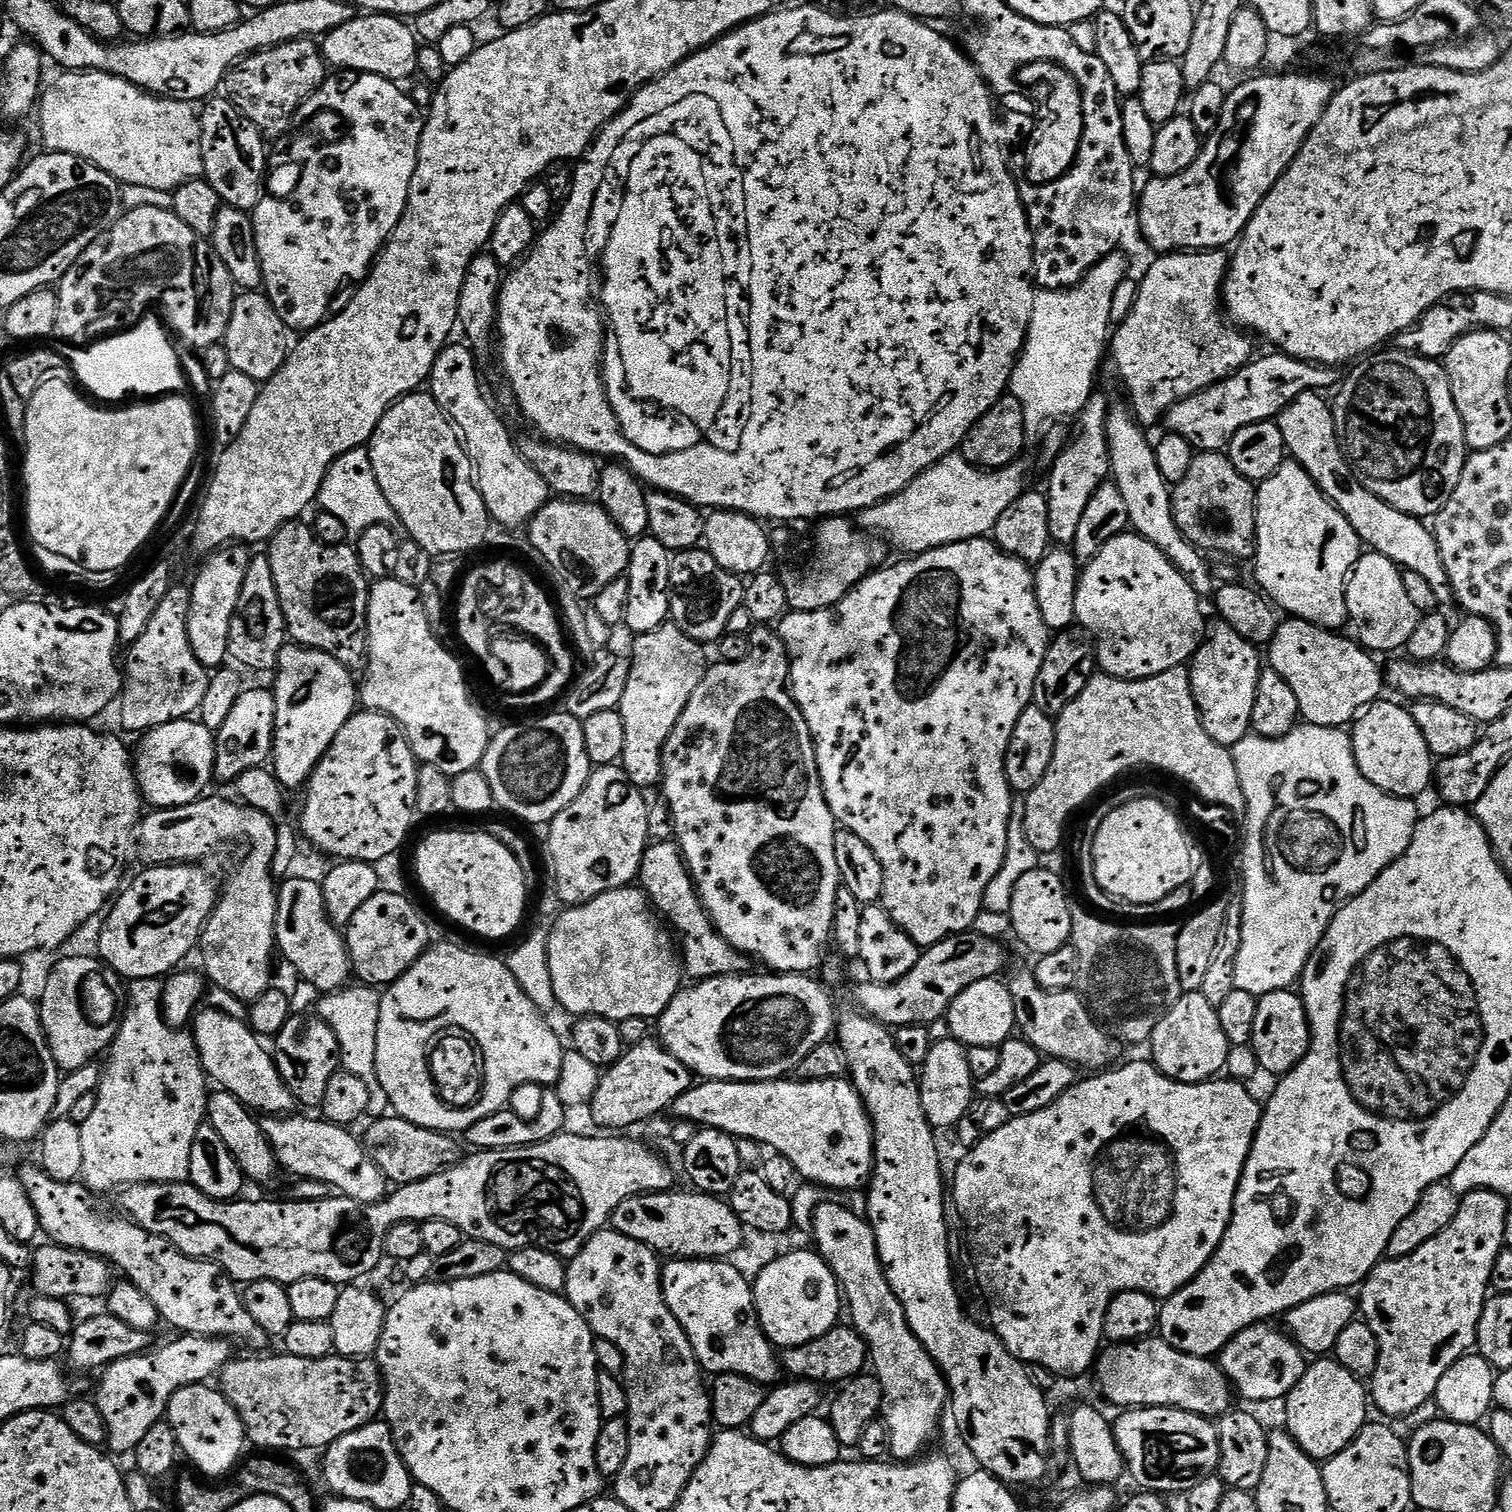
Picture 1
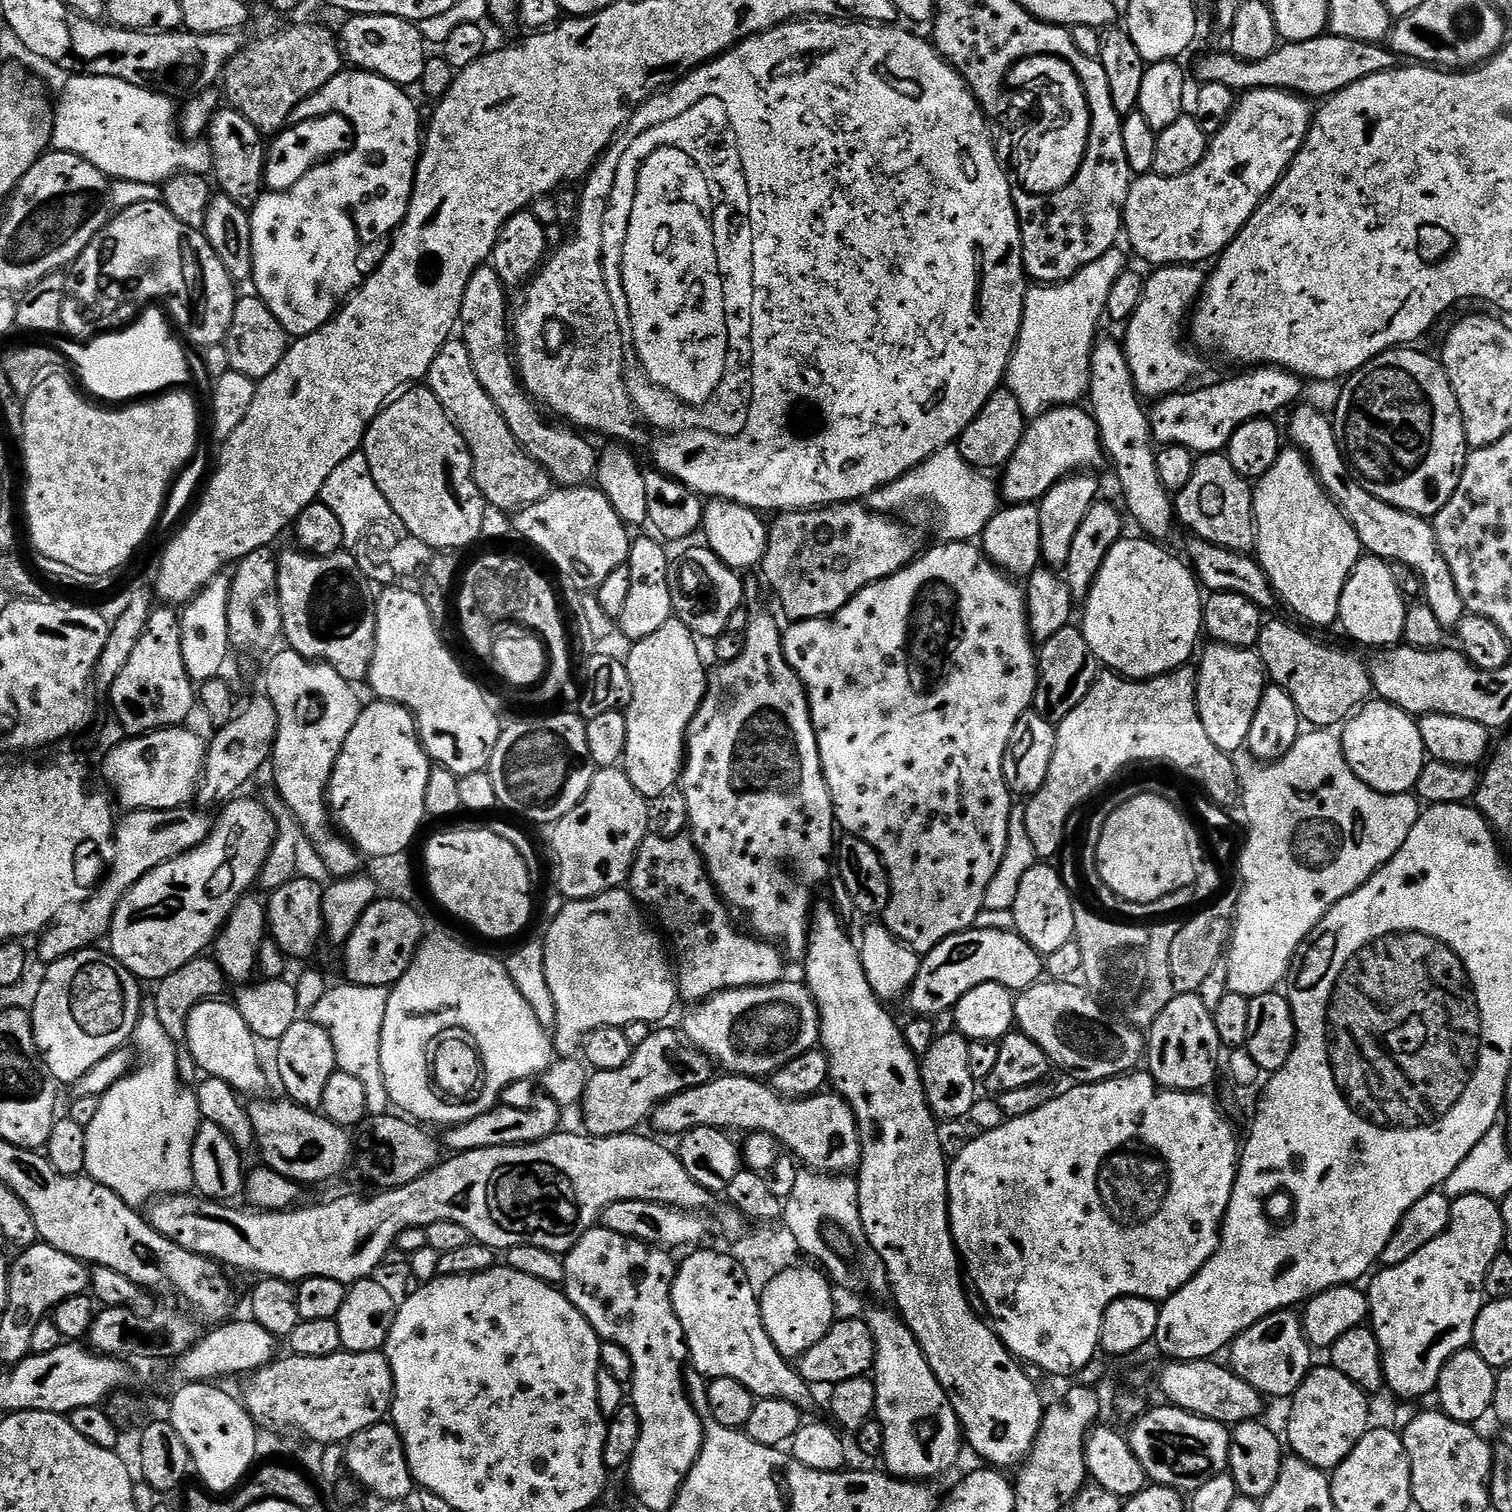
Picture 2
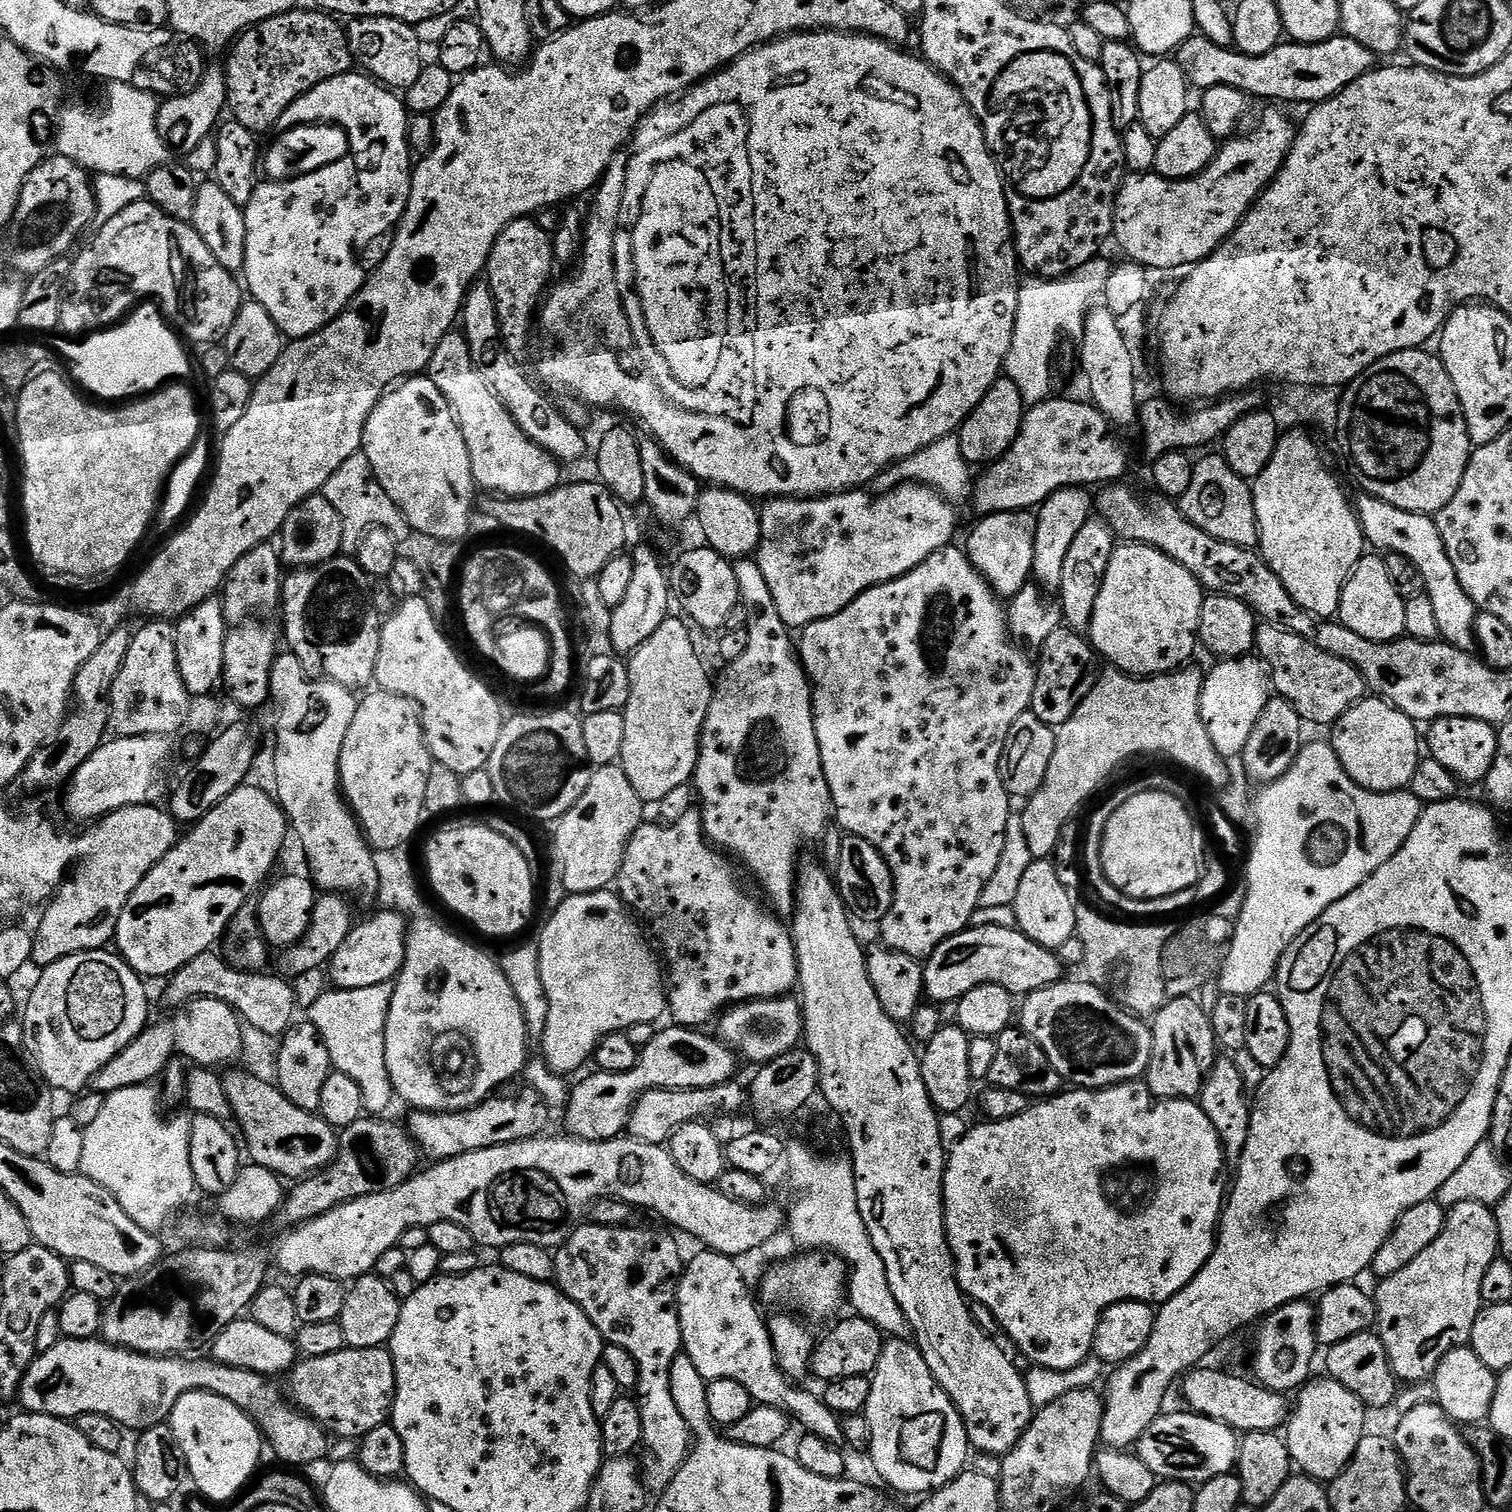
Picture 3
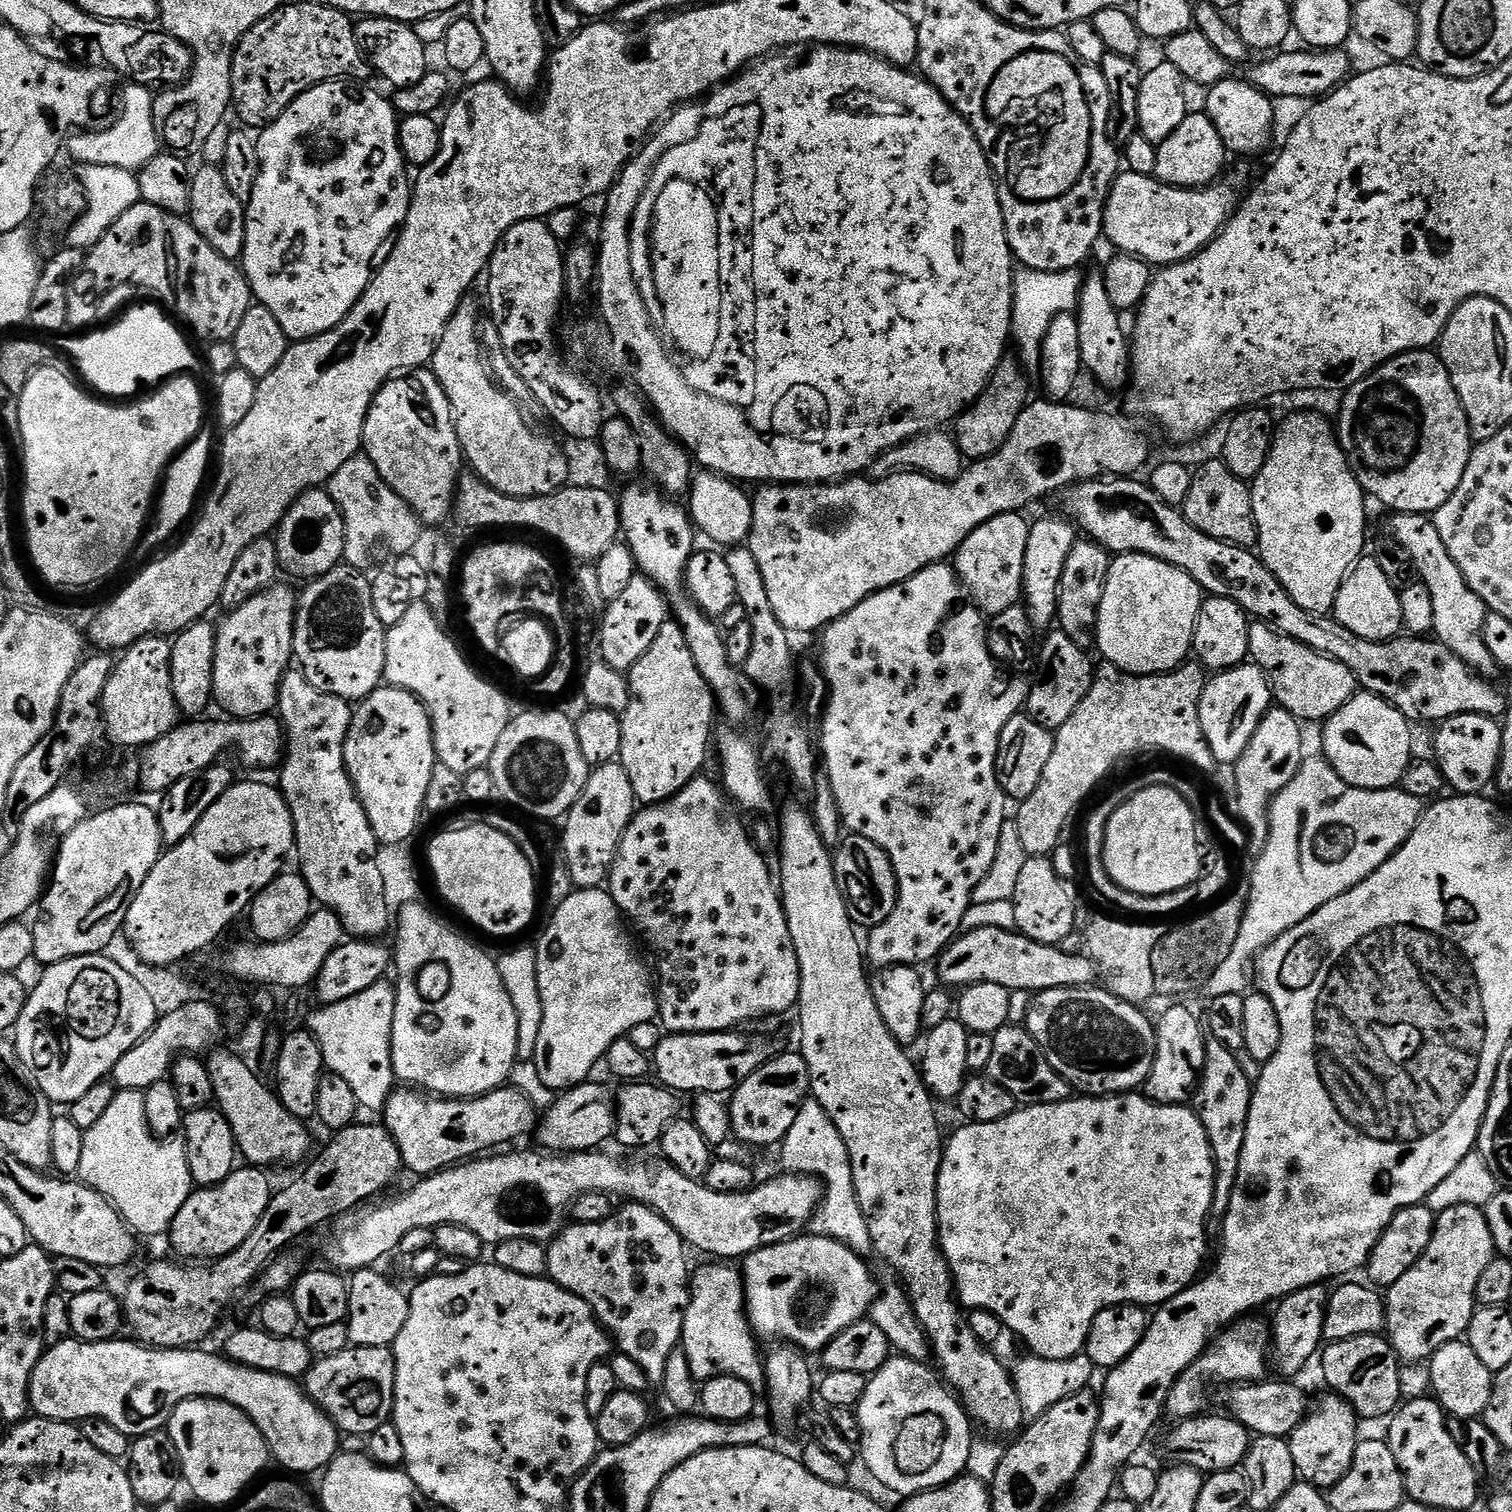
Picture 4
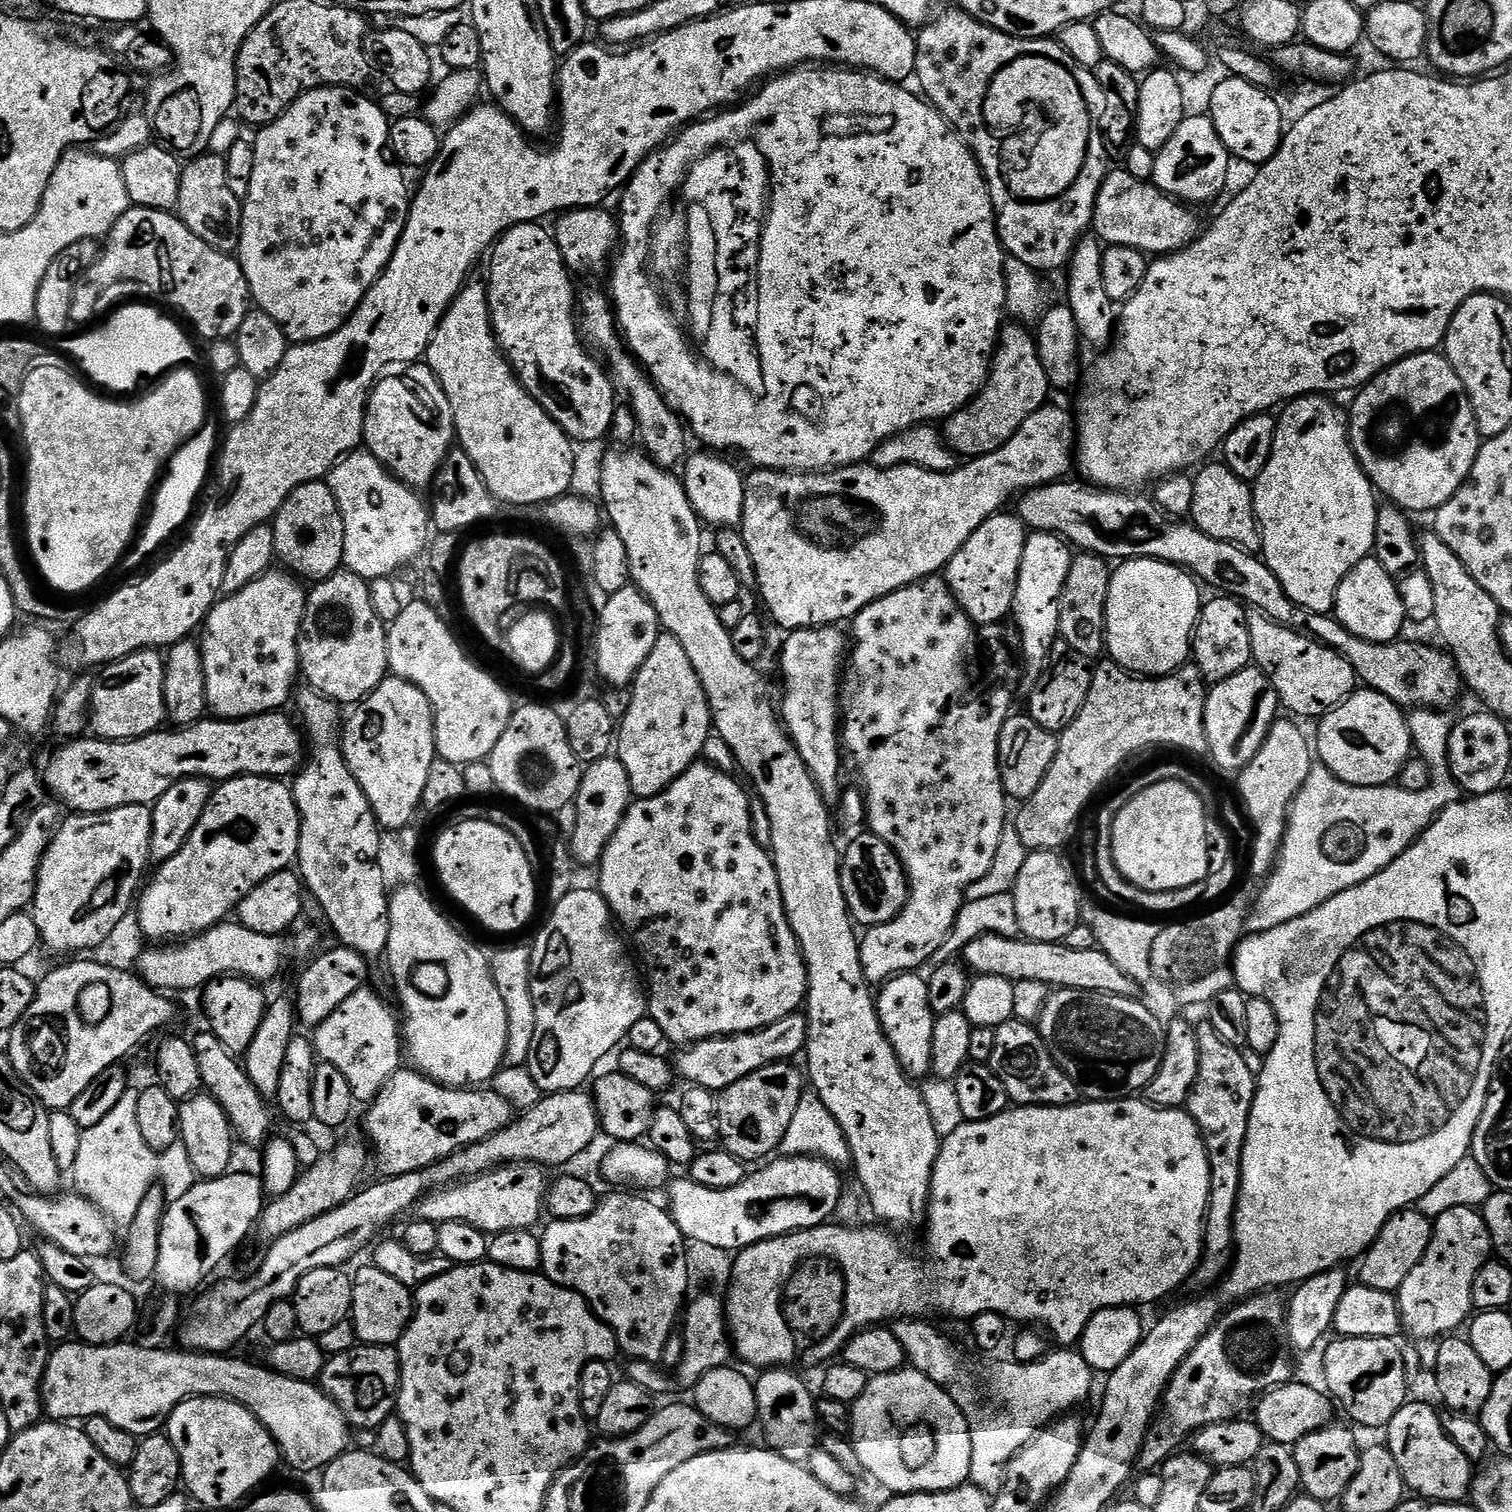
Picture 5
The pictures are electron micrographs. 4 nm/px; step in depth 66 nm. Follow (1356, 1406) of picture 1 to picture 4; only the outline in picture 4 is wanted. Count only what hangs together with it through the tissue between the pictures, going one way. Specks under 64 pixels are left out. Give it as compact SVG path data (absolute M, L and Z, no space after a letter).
M1324 1394L1319 1399L1321 1400L1317 1404L1315 1401L1314 1407L1304 1417L1304 1421L1294 1429L1291 1436L1287 1437L1287 1441L1290 1446L1290 1454L1294 1454L1297 1477L1303 1483L1313 1484L1316 1488L1327 1490L1338 1482L1342 1482L1342 1478L1346 1478L1346 1470L1350 1470L1350 1466L1354 1462L1354 1450L1358 1443L1358 1435L1356 1436L1358 1417L1356 1411L1338 1395Z

